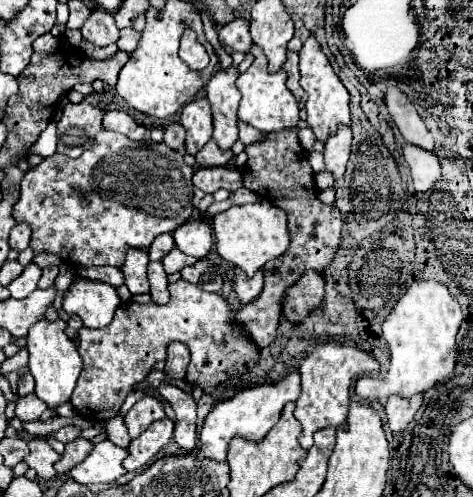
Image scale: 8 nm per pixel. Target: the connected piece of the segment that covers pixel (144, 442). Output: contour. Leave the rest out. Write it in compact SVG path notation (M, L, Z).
M170 417L154 421L140 437L132 439L128 447L130 455L124 459L124 469L138 471L146 467L152 461L152 457L172 439L172 431L174 431L174 421Z

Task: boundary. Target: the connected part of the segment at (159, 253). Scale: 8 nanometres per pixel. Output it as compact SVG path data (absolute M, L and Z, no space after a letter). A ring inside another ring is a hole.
M164 233L164 235L156 237L156 239L152 241L152 245L148 247L148 257L150 257L150 261L162 261L162 257L172 251L172 247L174 247L172 235Z

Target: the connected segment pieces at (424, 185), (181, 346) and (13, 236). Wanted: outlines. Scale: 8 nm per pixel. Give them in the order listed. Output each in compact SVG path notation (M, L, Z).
M404 145L402 153L410 165L416 191L426 191L440 181L440 163L434 151L424 151L418 145Z
M170 343L168 345L168 359L166 359L166 375L172 379L184 379L186 367L190 363L190 351L186 343Z
M18 223L10 233L10 247L24 251L30 245L30 235L32 235L30 227L26 223Z

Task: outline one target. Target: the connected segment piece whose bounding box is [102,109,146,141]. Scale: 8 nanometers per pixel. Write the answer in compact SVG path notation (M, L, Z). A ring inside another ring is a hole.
M110 109L104 119L104 129L108 131L118 131L134 141L142 141L144 135L146 135L146 127L142 125L136 125L136 121L132 119L132 115L128 115L126 111L118 111L118 109Z

